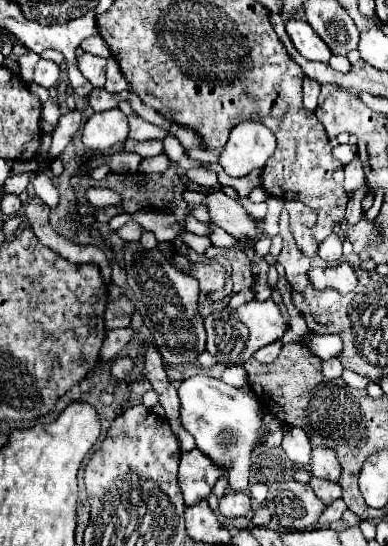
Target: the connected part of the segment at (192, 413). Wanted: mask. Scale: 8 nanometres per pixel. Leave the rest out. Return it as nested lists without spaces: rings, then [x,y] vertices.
[[[198,374],[186,378],[180,384],[178,396],[182,424],[196,438],[196,448],[226,472],[228,484],[234,490],[244,492],[250,482],[252,452],[270,434],[264,424],[264,410],[250,386],[236,388],[224,384],[218,378]]]

